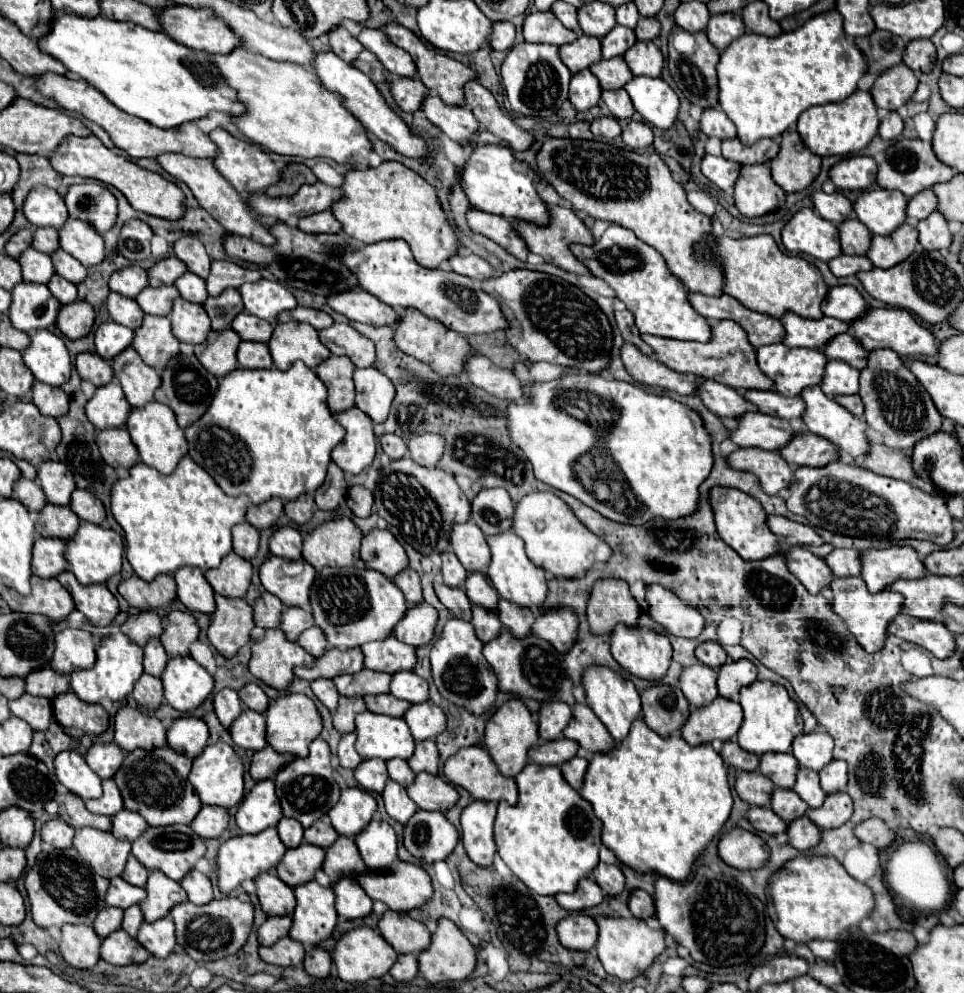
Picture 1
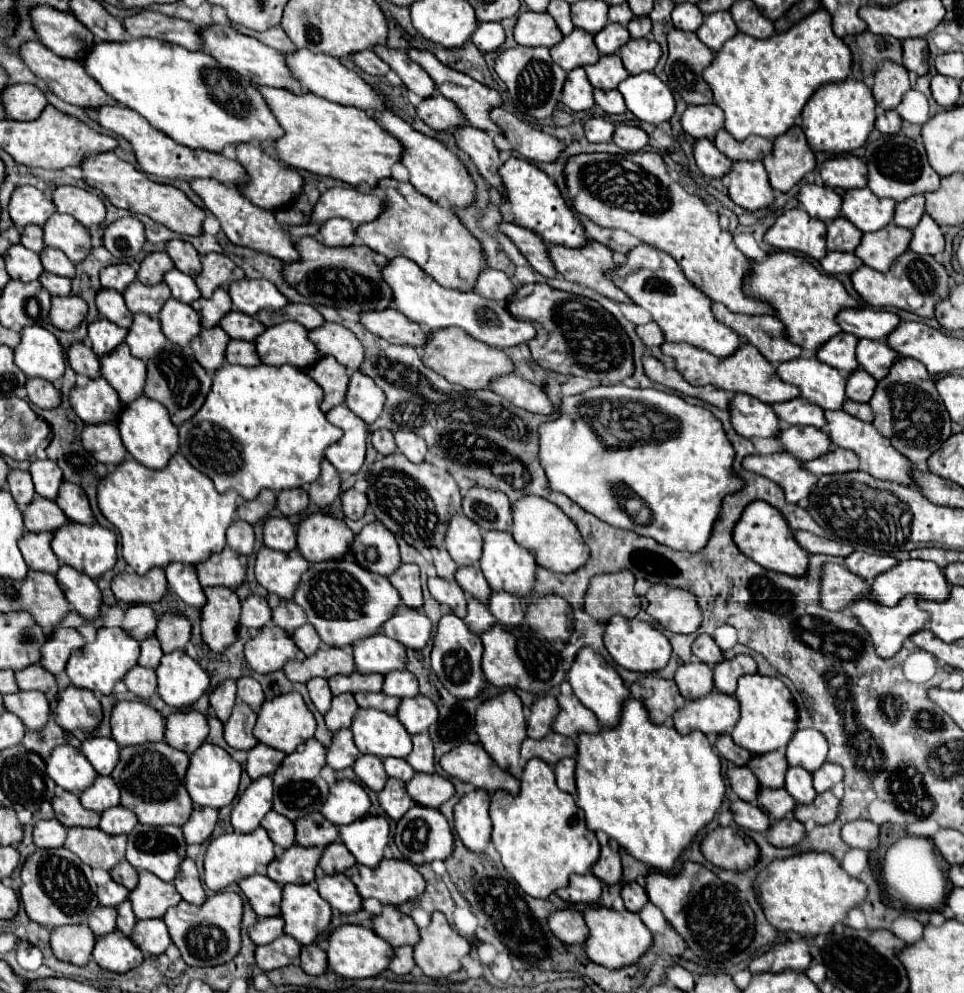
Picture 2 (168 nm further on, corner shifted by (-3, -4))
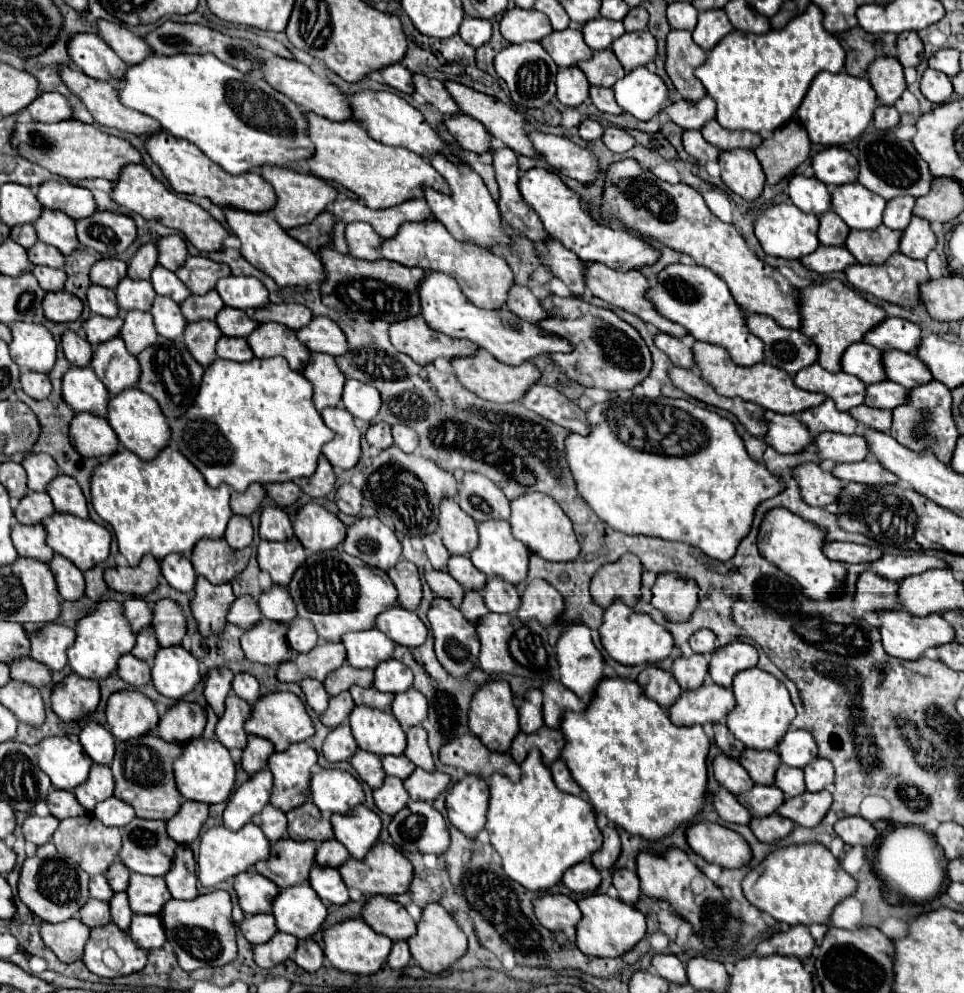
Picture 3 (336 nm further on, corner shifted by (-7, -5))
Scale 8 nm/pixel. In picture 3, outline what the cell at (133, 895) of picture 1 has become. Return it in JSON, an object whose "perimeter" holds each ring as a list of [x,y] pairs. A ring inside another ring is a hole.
{"perimeter":[[[99,874],[99,876],[93,876],[91,878],[91,884],[89,884],[89,892],[91,892],[91,896],[93,898],[97,898],[97,900],[111,900],[111,896],[113,896],[113,890],[111,890],[111,886],[107,884],[107,880],[105,880],[105,876],[103,874]]]}

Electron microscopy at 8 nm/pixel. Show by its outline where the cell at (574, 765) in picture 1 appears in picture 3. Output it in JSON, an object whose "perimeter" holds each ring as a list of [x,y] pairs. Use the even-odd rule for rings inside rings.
{"perimeter":[[[555,760],[549,770],[551,770],[551,776],[553,776],[553,780],[555,780],[555,784],[557,784],[559,790],[563,790],[567,794],[575,794],[575,796],[583,794],[583,788],[579,788],[579,784],[575,784],[575,780],[569,774],[569,770],[567,770],[567,766],[565,766],[563,760]]]}

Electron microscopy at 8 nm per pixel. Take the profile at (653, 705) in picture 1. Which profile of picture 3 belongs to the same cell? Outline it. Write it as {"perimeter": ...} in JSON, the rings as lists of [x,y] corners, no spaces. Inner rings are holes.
{"perimeter":[[[645,668],[637,676],[637,684],[643,688],[643,692],[655,700],[663,710],[667,710],[681,694],[679,684],[671,676],[671,672],[665,672],[661,668]]]}

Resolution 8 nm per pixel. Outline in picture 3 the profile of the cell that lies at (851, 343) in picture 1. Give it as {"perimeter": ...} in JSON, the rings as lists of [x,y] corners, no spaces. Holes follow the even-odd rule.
{"perimeter":[[[883,352],[883,362],[887,370],[887,378],[895,380],[897,384],[905,388],[917,388],[919,384],[929,384],[933,380],[933,374],[929,368],[915,356],[907,352]]]}

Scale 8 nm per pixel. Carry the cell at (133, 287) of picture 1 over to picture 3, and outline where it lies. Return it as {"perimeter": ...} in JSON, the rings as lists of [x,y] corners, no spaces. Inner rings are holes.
{"perimeter":[[[101,258],[93,264],[91,272],[91,282],[105,286],[105,288],[115,288],[123,276],[127,276],[127,264],[117,260],[117,258]]]}

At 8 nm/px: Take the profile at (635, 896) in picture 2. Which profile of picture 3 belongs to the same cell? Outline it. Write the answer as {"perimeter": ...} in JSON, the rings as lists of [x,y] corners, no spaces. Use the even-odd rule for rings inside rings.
{"perimeter":[[[621,868],[613,872],[613,886],[619,892],[619,898],[627,904],[635,904],[639,900],[641,894],[641,886],[639,886],[639,876],[633,870]]]}

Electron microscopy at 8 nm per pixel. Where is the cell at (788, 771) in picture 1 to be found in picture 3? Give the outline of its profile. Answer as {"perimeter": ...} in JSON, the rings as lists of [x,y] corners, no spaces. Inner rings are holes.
{"perimeter":[[[745,748],[743,756],[739,758],[739,764],[747,770],[751,780],[755,784],[773,784],[775,770],[781,764],[781,758],[775,750],[753,750]]]}

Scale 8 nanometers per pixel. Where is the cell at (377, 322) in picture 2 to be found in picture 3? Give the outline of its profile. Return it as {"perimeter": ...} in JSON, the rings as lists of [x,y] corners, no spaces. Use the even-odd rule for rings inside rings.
{"perimeter":[[[423,316],[391,324],[389,336],[399,352],[411,356],[417,364],[423,366],[433,364],[437,358],[453,360],[475,356],[475,352],[479,350],[477,344],[471,344],[467,340],[453,340],[451,336],[435,332],[433,328],[429,328],[429,324],[425,324]]]}

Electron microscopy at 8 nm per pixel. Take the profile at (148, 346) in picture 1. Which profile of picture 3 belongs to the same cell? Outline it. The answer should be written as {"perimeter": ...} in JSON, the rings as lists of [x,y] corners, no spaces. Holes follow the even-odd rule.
{"perimeter":[[[131,310],[125,316],[125,324],[119,332],[119,336],[123,338],[127,350],[137,356],[143,348],[147,348],[149,344],[155,344],[157,340],[157,332],[153,326],[153,318],[149,312],[141,312],[141,310]]]}

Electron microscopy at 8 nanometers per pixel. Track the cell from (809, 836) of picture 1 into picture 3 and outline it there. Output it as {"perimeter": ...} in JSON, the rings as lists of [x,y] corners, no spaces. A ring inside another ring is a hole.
{"perimeter":[[[771,814],[771,816],[765,816],[765,818],[751,818],[751,822],[747,826],[751,828],[751,832],[761,842],[781,840],[793,830],[793,822],[779,816],[779,814]]]}

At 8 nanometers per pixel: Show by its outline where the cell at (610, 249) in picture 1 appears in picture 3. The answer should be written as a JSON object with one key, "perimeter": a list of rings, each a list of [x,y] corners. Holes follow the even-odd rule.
{"perimeter":[[[671,264],[659,274],[659,286],[653,286],[647,292],[647,298],[655,304],[661,316],[687,328],[695,340],[727,348],[735,364],[755,366],[759,362],[765,362],[763,342],[749,332],[743,320],[745,314],[739,308],[739,304],[733,300],[727,284],[709,268]]]}

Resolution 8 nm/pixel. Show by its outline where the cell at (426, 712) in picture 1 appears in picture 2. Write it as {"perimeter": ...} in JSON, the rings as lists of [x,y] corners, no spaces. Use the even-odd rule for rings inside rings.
{"perimeter":[[[417,695],[413,699],[403,699],[397,715],[411,735],[425,733],[427,727],[431,727],[431,723],[439,719],[439,711],[435,711],[435,703],[423,695]]]}

